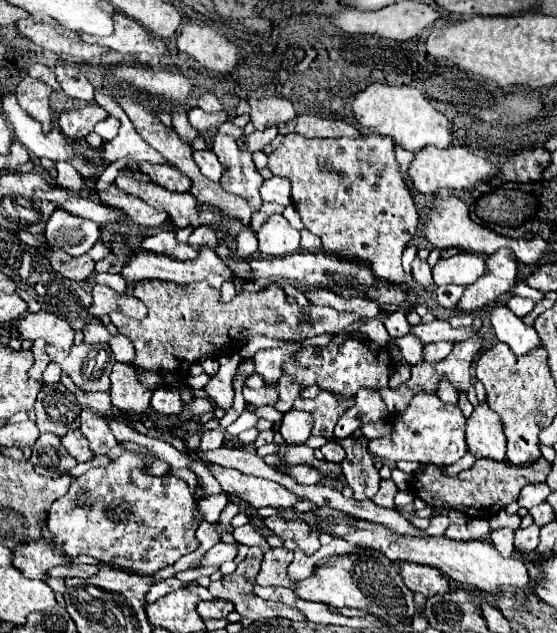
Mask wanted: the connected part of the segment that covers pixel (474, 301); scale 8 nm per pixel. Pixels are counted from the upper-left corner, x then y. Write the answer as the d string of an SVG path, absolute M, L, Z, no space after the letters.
M499 249L485 259L487 271L475 283L465 287L463 297L457 307L461 311L477 311L485 309L489 303L497 301L503 293L509 293L515 285L517 275L517 259L513 251Z

